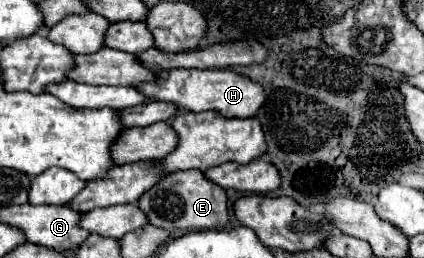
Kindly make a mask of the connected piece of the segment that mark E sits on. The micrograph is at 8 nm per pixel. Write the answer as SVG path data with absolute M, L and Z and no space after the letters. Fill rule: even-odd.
M184 170L164 176L156 186L144 192L138 204L146 212L152 226L160 226L166 230L212 230L224 228L230 220L226 190L218 184L212 184L212 180L208 180L200 170Z

